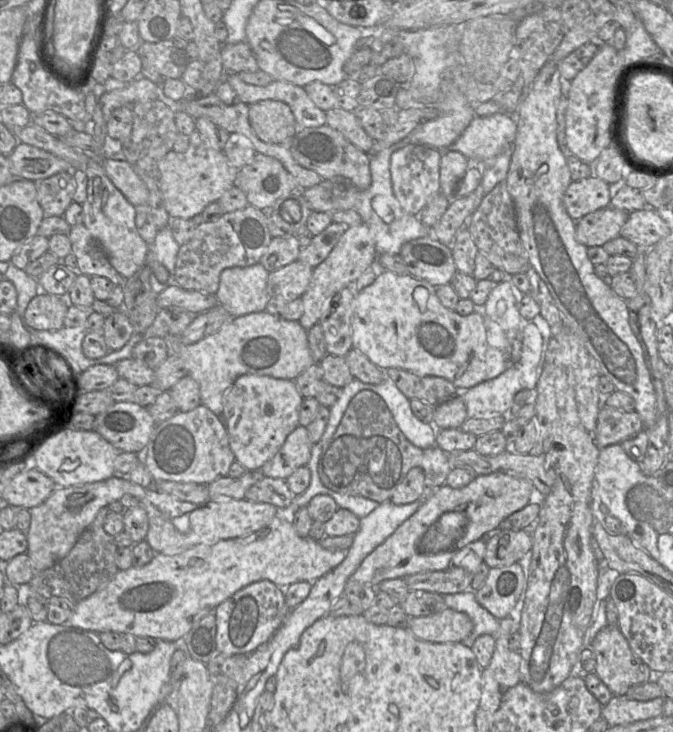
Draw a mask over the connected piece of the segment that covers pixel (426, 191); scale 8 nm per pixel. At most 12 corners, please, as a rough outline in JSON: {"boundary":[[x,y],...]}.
{"boundary":[[408,144],[391,155],[393,194],[418,216],[440,192],[442,152]]}

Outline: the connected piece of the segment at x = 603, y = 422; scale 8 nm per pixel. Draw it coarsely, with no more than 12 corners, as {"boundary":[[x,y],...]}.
{"boundary":[[603,405],[595,442],[620,444],[644,429],[639,414]]}

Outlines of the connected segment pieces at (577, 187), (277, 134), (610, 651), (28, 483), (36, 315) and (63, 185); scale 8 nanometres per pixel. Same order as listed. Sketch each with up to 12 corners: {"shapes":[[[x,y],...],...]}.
{"shapes":[[[572,182],[563,199],[574,221],[610,206],[609,184]],[[281,101],[249,105],[249,122],[265,143],[296,135],[294,115]],[[616,625],[595,636],[595,672],[613,696],[655,674]],[[32,467],[16,475],[1,496],[31,509],[57,487]],[[40,291],[24,312],[24,326],[58,330],[70,304]],[[72,171],[38,182],[46,216],[63,216],[73,202]]]}

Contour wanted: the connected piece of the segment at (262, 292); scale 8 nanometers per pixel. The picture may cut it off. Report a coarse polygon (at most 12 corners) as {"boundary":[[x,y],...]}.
{"boundary":[[261,263],[222,271],[216,297],[232,317],[266,311]]}

